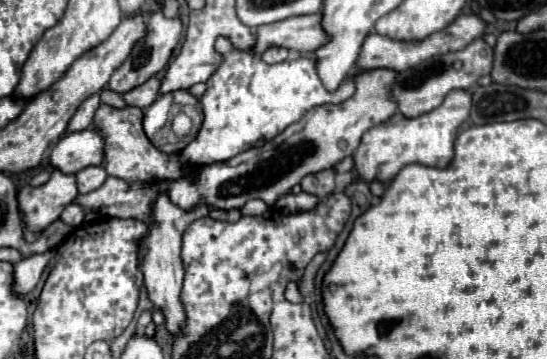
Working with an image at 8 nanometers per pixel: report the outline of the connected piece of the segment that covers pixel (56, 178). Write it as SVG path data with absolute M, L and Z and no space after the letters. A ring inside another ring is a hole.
M53 170L47 184L39 188L25 186L19 192L19 208L25 212L29 230L41 232L47 224L59 218L63 208L77 196L75 174Z

